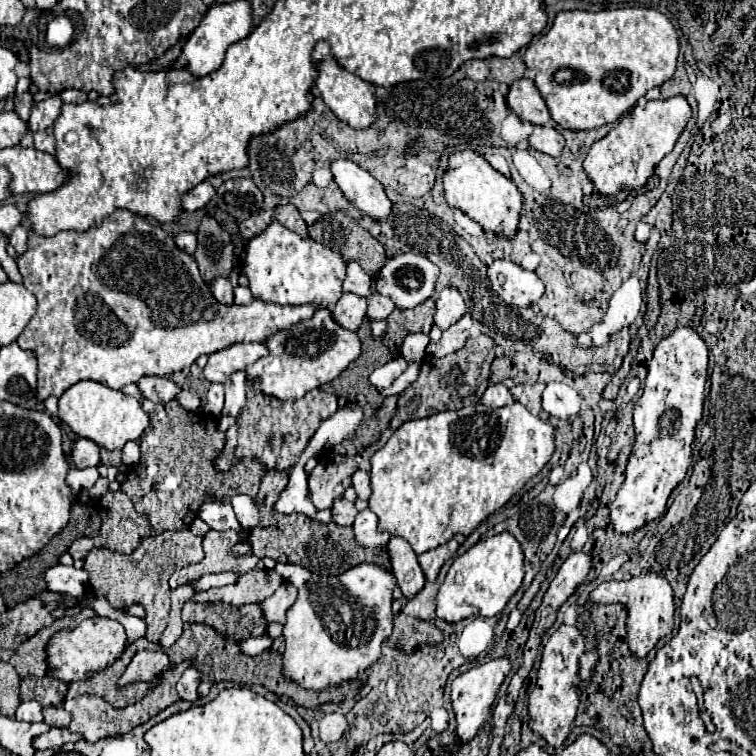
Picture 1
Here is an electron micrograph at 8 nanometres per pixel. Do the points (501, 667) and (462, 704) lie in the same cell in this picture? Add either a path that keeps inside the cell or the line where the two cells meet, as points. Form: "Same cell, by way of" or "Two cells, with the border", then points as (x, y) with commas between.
Same cell, by way of (485, 687)

